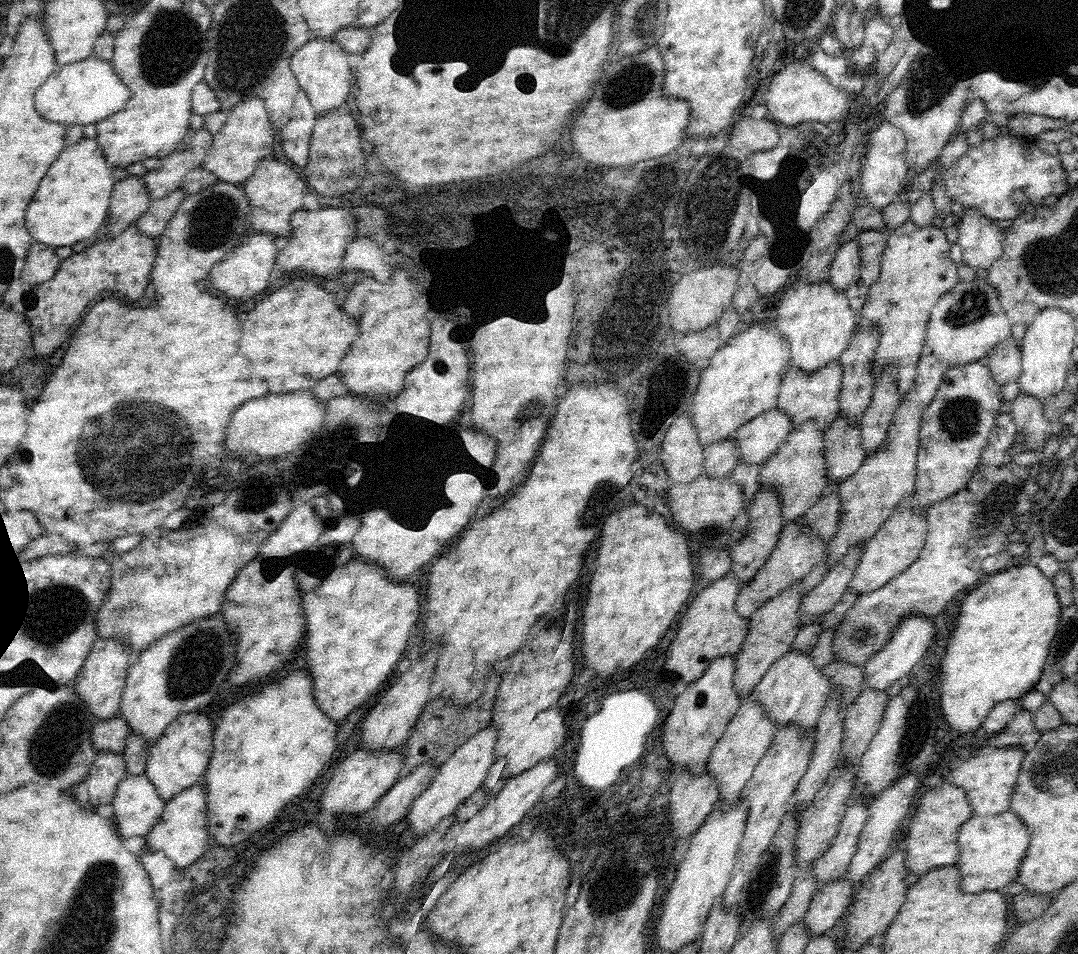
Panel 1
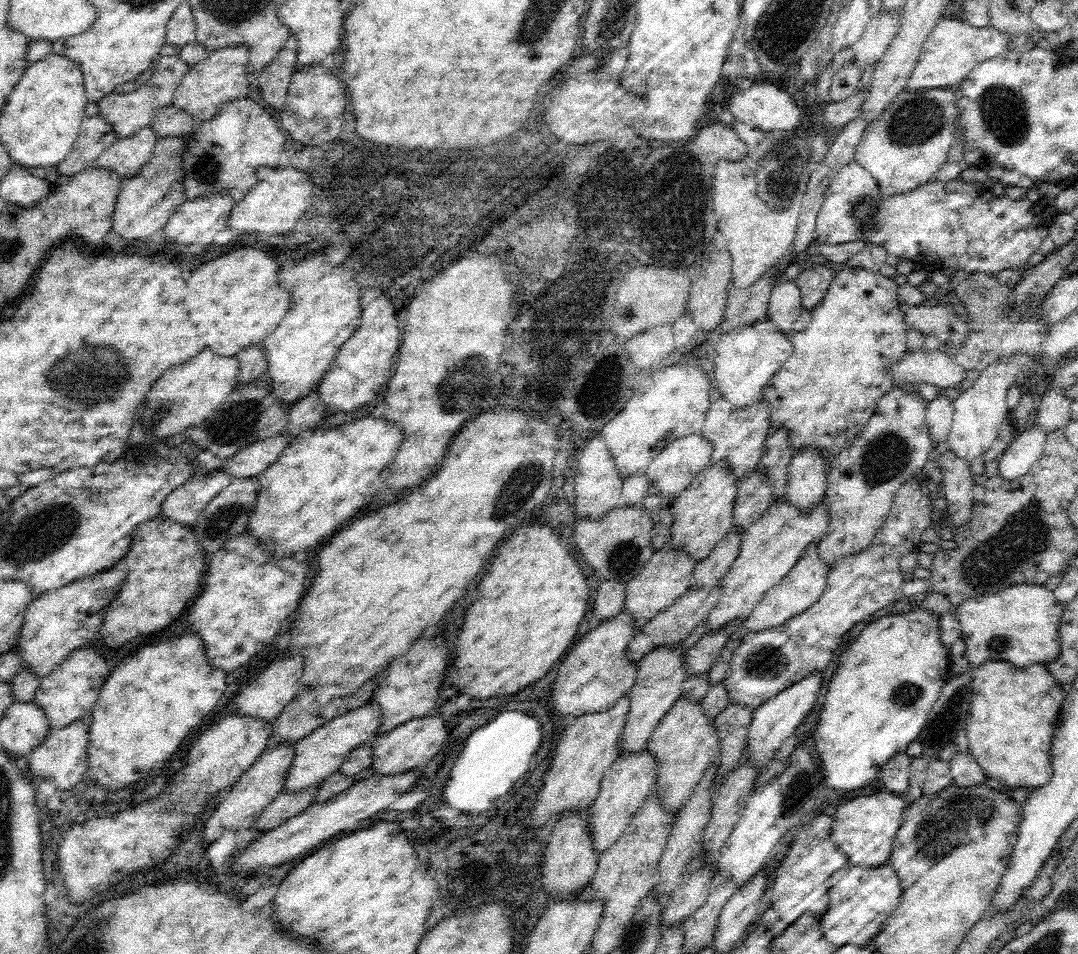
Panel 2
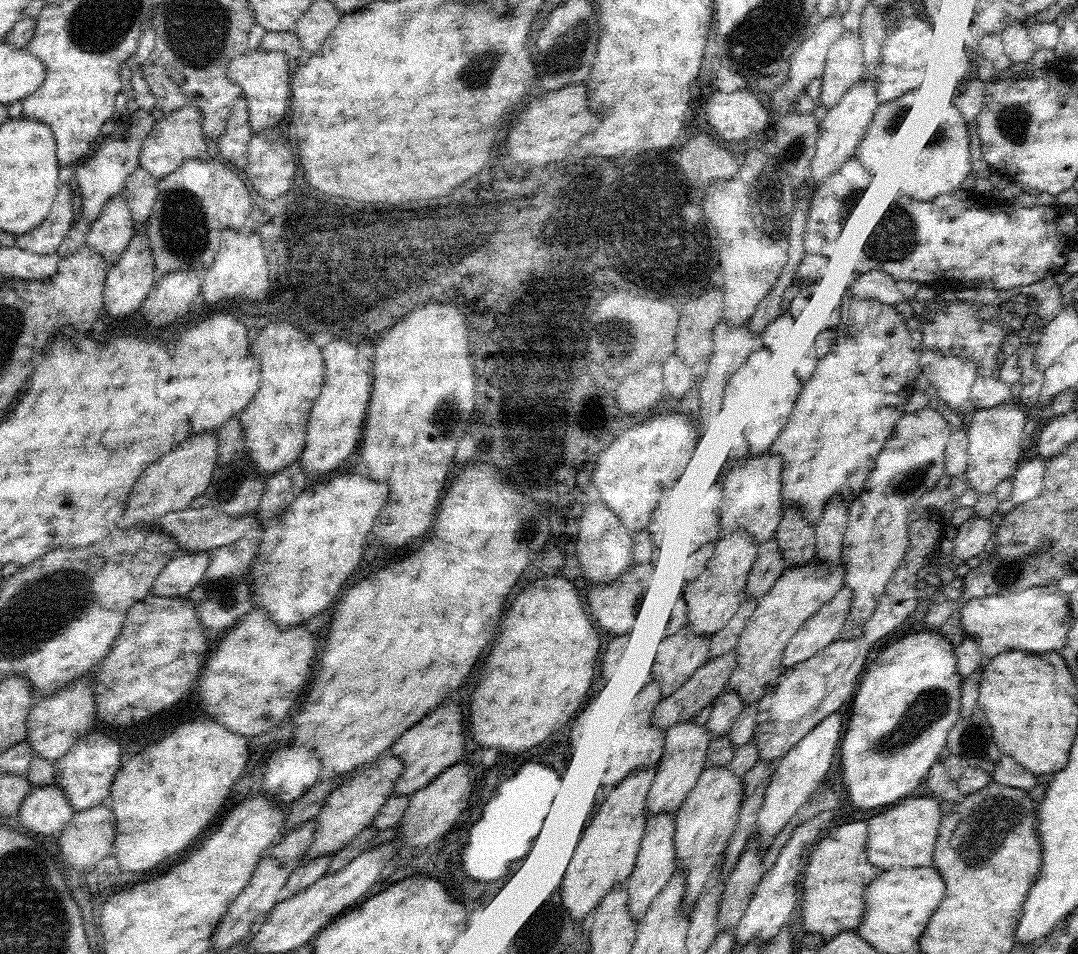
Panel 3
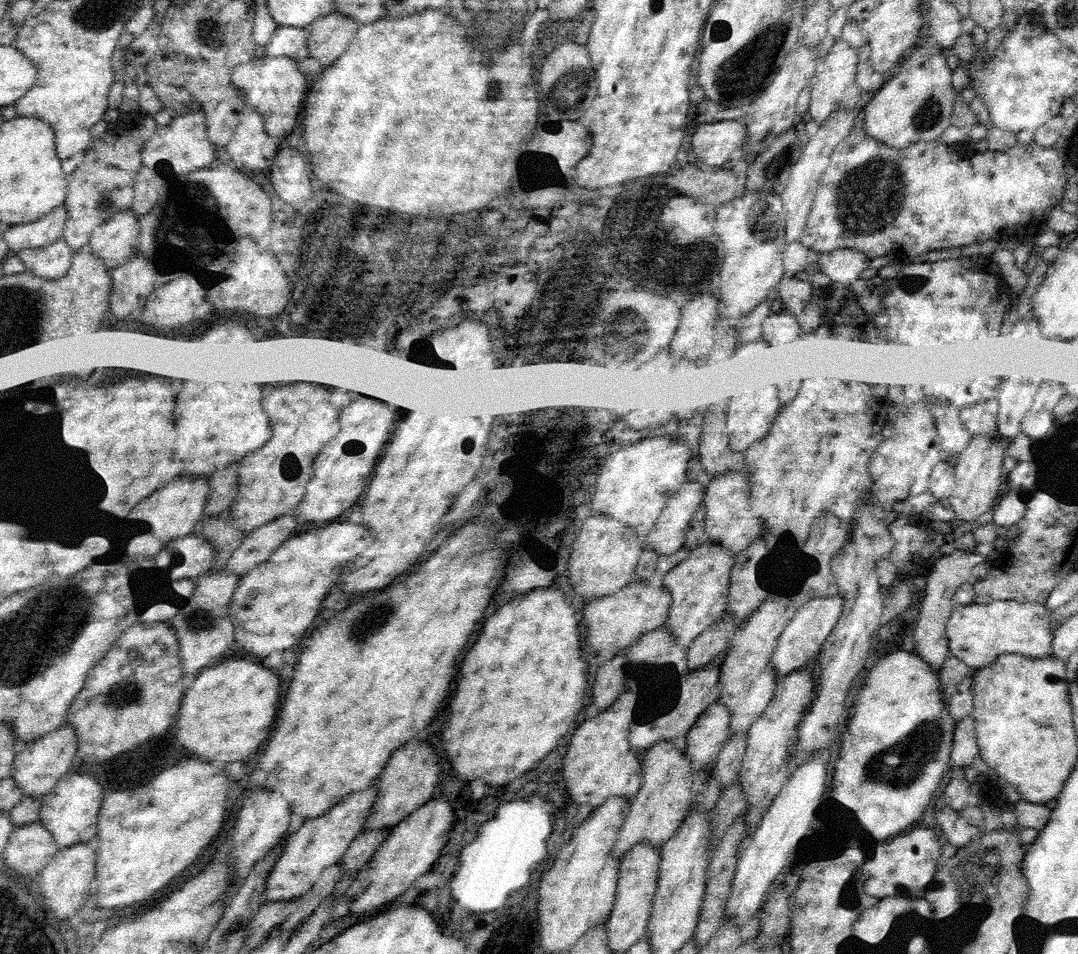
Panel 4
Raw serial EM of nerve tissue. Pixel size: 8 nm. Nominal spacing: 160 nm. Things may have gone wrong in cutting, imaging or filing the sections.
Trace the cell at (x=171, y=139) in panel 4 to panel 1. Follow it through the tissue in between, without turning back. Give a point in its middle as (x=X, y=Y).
(x=247, y=137)

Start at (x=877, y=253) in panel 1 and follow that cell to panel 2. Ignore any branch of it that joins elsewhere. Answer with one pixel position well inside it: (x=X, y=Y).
(x=814, y=283)

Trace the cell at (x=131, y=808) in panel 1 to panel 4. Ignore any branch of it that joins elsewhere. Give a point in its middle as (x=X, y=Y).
(x=30, y=848)

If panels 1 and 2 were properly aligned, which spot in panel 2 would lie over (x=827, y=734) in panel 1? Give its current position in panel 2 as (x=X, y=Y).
(x=727, y=761)

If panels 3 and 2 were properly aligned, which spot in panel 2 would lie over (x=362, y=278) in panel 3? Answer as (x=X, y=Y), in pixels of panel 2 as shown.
(x=395, y=243)

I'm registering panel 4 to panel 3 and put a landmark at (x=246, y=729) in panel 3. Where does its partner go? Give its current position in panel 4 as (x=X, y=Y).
(x=240, y=745)

